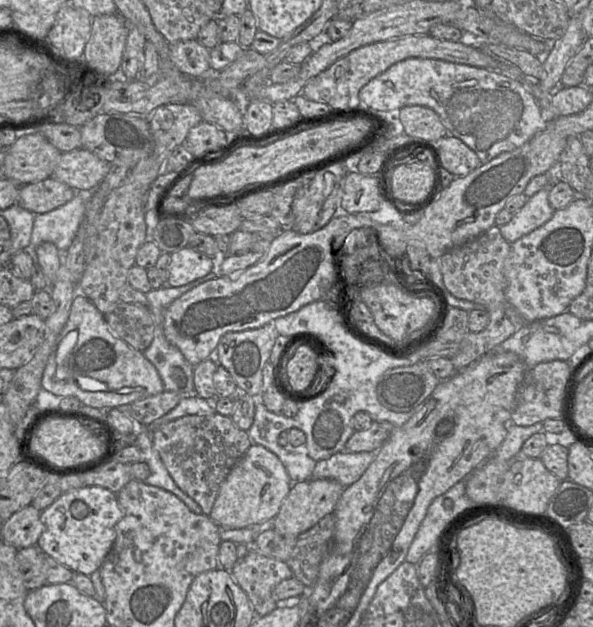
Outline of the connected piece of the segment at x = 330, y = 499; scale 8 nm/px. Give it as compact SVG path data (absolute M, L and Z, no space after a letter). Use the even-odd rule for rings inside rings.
M310 478L306 481L293 482L278 513L274 516L270 528L284 537L297 536L315 525L322 517L334 511L344 488L333 479Z

